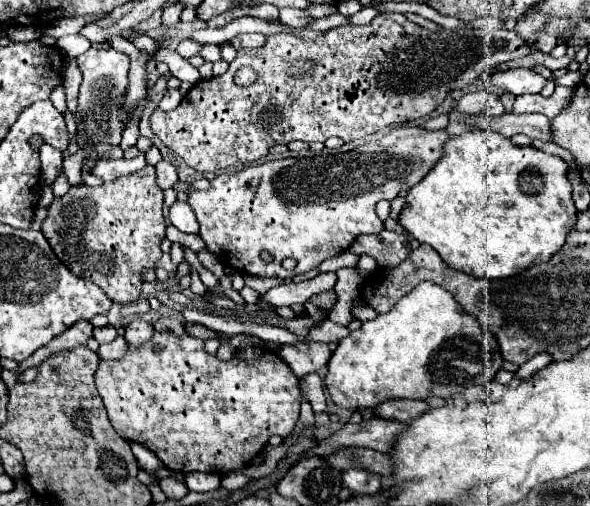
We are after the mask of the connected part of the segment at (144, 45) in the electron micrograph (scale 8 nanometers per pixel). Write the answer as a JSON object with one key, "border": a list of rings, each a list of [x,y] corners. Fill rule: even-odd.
{"border":[[[140,35],[140,37],[136,37],[136,39],[134,39],[134,45],[136,45],[140,51],[148,53],[148,55],[154,55],[154,53],[158,51],[158,43],[156,43],[154,39],[146,37],[146,35]]]}

